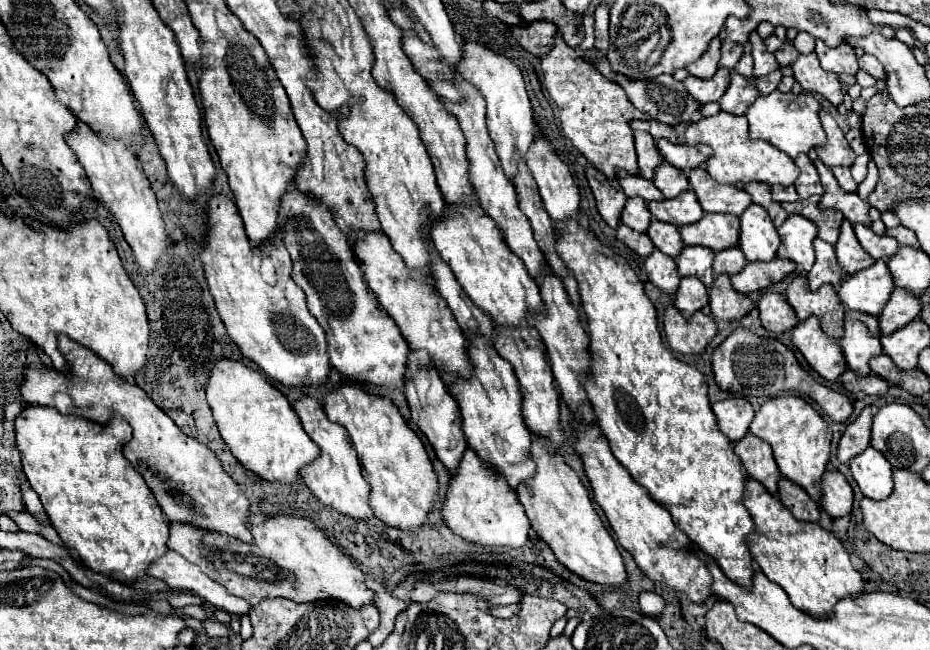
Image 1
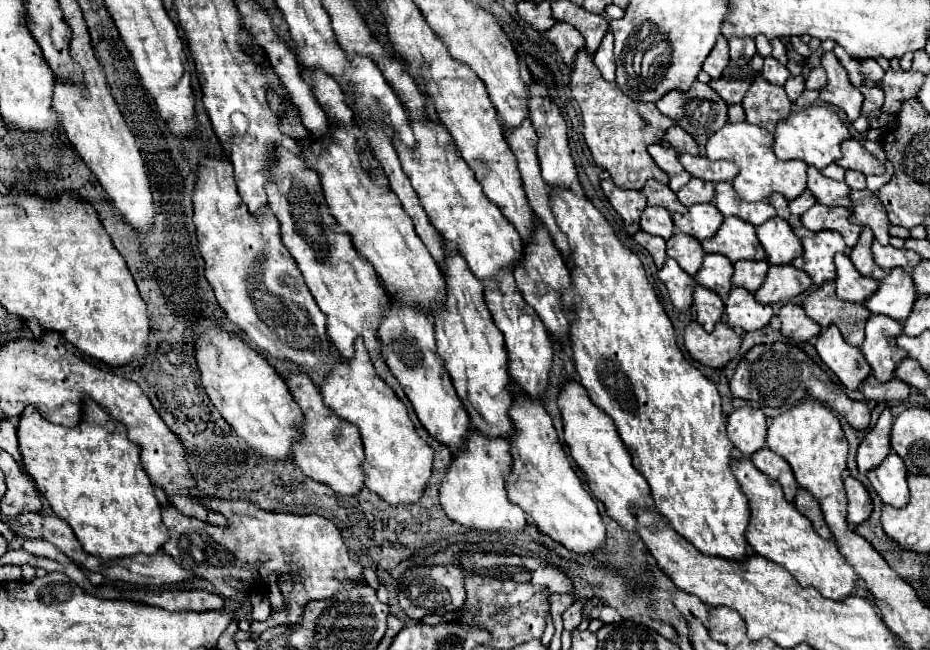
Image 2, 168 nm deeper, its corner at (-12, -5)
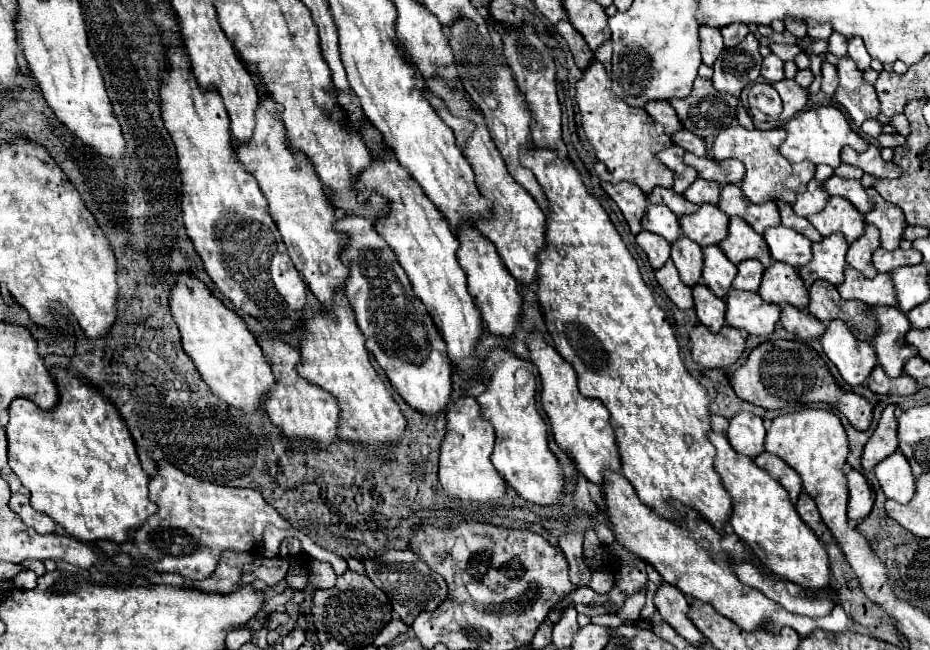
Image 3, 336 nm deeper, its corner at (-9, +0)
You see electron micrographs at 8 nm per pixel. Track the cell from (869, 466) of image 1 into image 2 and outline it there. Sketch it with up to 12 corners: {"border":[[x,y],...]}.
{"border":[[897,453],[867,473],[883,503],[909,503],[907,469]]}

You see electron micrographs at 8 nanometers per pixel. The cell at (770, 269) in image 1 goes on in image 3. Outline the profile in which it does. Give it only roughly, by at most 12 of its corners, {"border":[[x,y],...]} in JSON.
{"border":[[786,262],[764,270],[758,294],[778,306],[808,306],[808,288]]}

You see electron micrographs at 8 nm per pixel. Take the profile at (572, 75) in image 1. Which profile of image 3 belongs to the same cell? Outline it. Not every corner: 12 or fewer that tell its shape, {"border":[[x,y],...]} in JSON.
{"border":[[592,60],[576,82],[582,128],[612,184],[672,188],[670,134],[610,90]]}

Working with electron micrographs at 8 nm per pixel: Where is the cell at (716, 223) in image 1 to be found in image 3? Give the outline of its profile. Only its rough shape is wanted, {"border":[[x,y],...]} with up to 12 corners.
{"border":[[730,218],[720,248],[734,264],[772,264],[766,240],[744,220]]}

